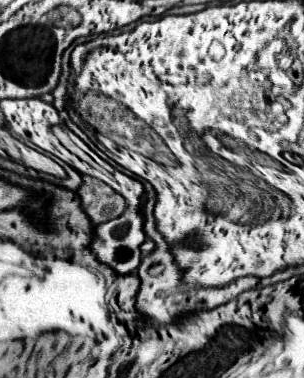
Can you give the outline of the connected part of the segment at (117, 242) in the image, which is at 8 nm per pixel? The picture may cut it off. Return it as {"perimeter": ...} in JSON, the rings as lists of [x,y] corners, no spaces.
{"perimeter":[[[125,208],[125,212],[121,216],[93,226],[93,240],[91,240],[89,250],[93,252],[93,256],[101,264],[109,266],[117,274],[131,274],[139,266],[139,260],[141,260],[141,250],[139,248],[141,248],[143,242],[145,242],[145,234],[143,234],[141,210],[139,210],[139,214],[131,214],[131,210]]]}

